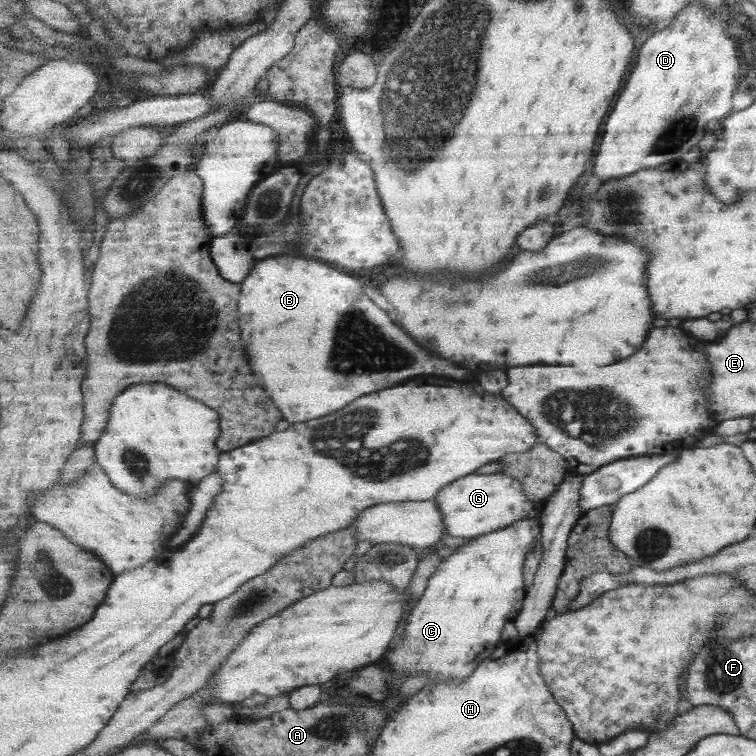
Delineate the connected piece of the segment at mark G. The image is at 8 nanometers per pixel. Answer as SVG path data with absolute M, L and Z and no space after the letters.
M501 472L463 476L443 488L435 501L442 510L447 534L461 538L476 538L482 534L510 527L528 516L538 514L542 505L533 502L527 496L521 481Z

